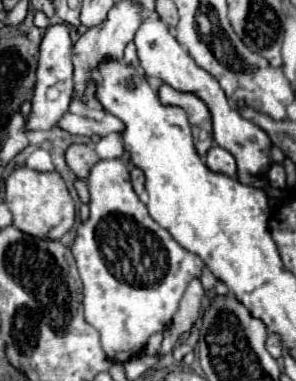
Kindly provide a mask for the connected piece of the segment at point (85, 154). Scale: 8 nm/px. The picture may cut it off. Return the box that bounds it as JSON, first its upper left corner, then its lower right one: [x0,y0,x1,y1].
[66,143,100,179]

